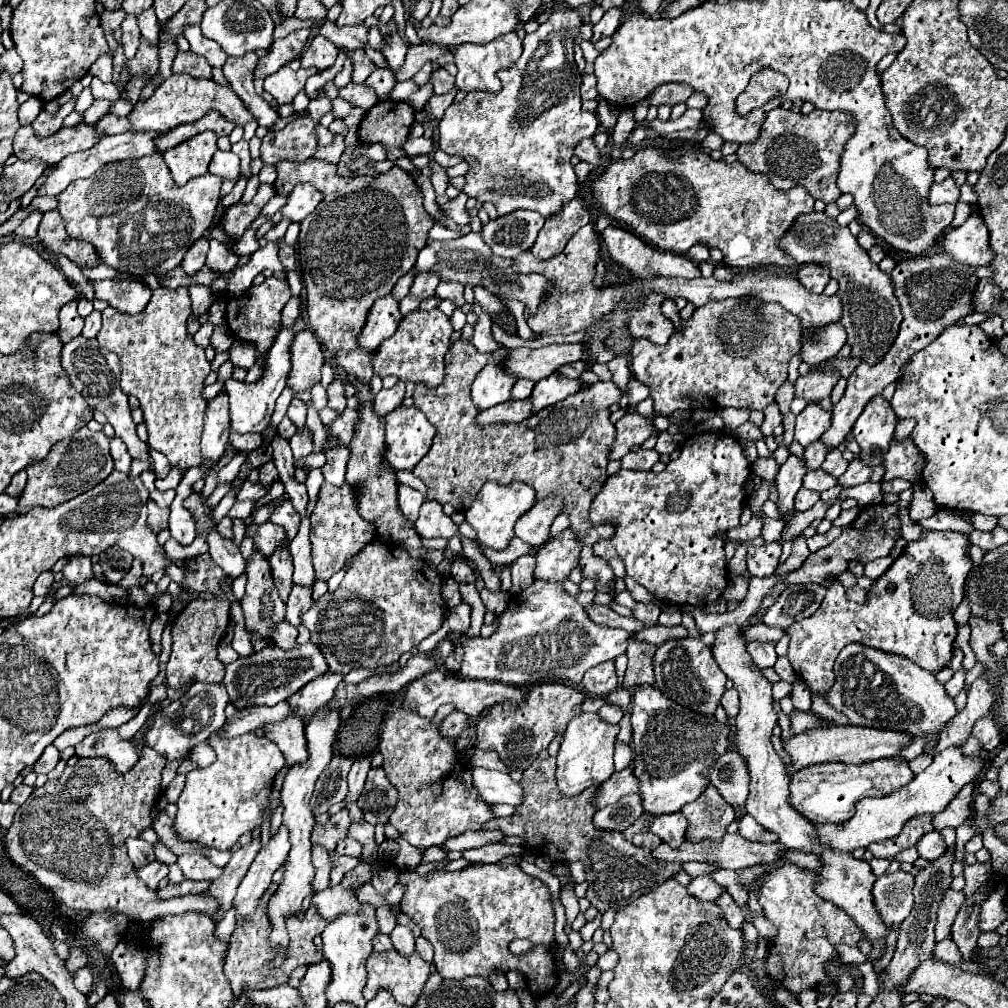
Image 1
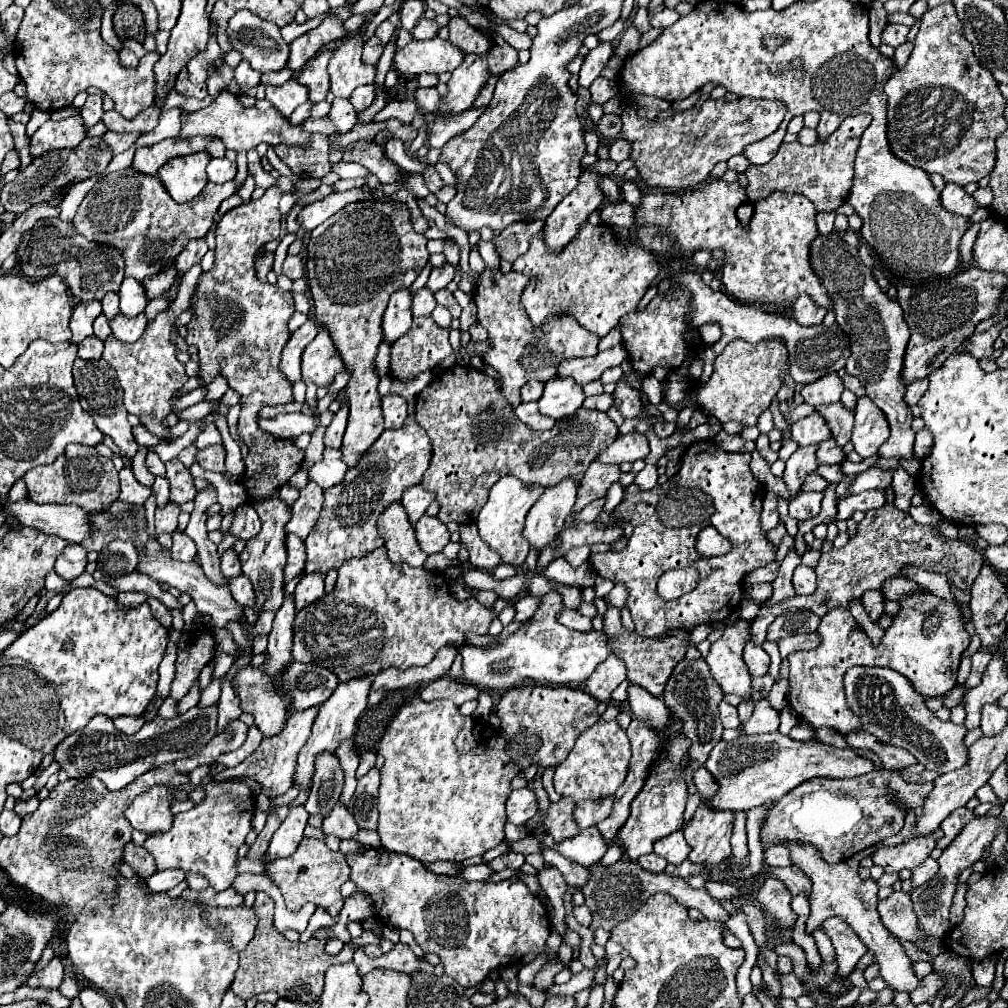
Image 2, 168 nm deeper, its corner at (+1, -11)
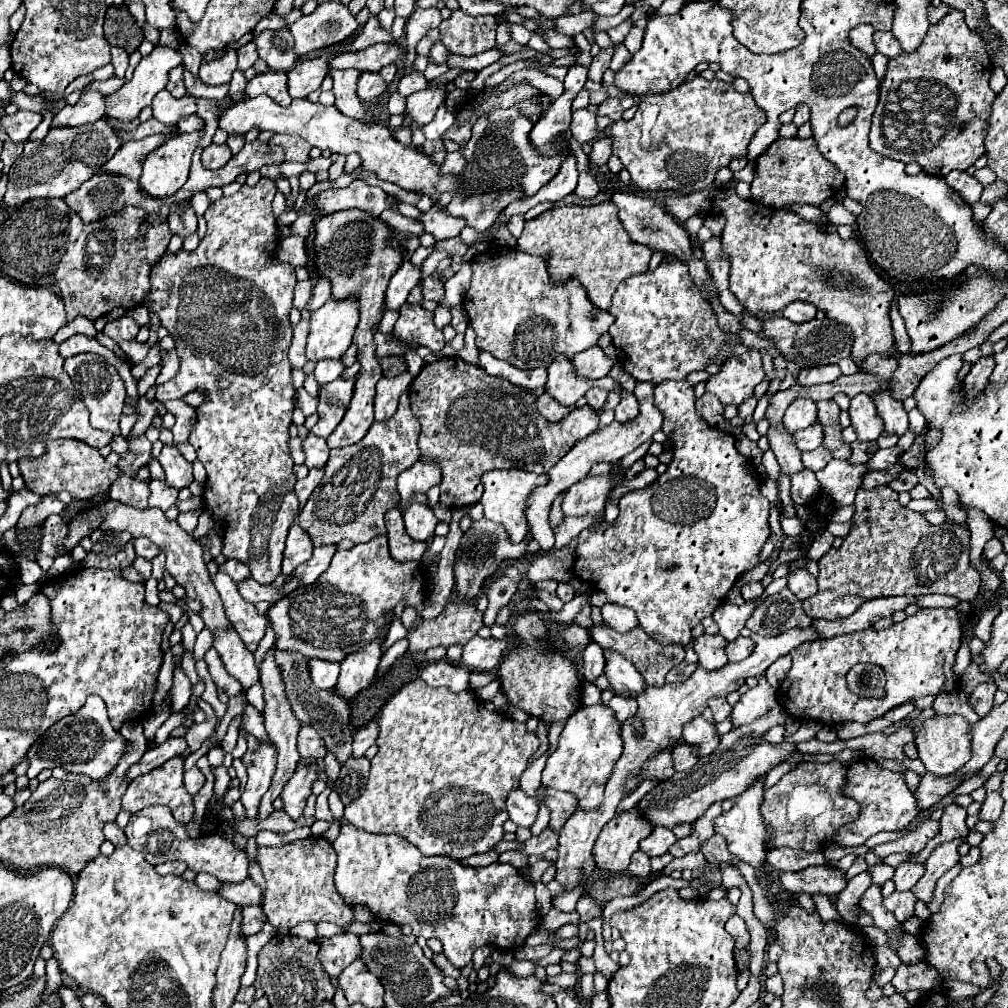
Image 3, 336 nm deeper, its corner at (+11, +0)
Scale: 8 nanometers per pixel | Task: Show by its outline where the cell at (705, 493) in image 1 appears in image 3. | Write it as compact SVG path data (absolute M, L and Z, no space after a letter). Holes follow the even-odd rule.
M687 380L661 382L661 386L655 386L655 404L665 414L663 432L673 442L673 460L667 472L661 474L665 484L653 482L643 490L627 492L619 500L621 512L611 528L603 532L593 528L583 530L579 534L573 568L575 576L583 582L595 584L595 588L607 596L607 602L635 610L643 632L653 640L663 646L687 646L693 640L693 626L715 612L715 608L725 600L727 590L733 588L739 574L757 566L759 552L769 536L769 504L763 504L763 496L759 492L761 476L757 468L737 452L735 438L725 430L721 430L723 464L719 468L711 468L711 430L719 428L709 426L697 414L695 390Z

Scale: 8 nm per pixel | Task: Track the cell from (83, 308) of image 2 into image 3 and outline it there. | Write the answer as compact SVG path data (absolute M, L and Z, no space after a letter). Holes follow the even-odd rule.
M77 318L73 324L67 324L67 326L63 326L55 336L53 336L53 342L55 344L61 344L61 342L65 342L67 338L71 338L71 336L75 336L75 334L83 334L83 336L95 336L97 334L97 330L95 330L95 326L93 326L93 322L91 320L87 320L87 318Z

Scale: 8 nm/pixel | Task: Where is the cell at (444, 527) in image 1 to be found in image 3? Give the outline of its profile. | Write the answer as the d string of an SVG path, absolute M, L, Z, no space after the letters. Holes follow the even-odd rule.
M411 504L411 506L405 510L403 520L405 520L407 534L409 534L413 540L423 540L423 542L425 542L427 538L431 538L431 536L435 534L437 518L429 506Z

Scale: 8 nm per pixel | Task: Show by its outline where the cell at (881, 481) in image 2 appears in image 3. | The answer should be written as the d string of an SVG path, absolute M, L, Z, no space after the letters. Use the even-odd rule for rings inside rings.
M893 446L893 448L887 448L887 450L879 450L879 452L875 452L875 456L867 462L867 466L869 466L871 470L891 468L891 466L899 460L901 454L903 454L903 450L901 450L899 446Z

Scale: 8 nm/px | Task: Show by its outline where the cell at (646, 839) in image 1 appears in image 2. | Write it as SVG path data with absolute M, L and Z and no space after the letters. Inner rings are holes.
M647 853L645 857L637 859L637 863L639 863L643 869L649 869L649 871L653 871L653 873L663 871L663 869L665 869L665 865L667 865L667 861L665 861L663 857L655 855L655 853Z

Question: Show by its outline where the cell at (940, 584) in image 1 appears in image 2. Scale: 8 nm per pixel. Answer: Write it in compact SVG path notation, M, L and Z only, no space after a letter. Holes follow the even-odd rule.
M923 587L907 593L897 603L899 613L893 617L891 627L885 629L879 645L873 645L865 631L857 627L849 610L834 608L821 619L817 627L821 645L811 651L795 651L787 657L791 687L789 705L811 727L831 727L839 733L859 729L859 717L847 709L841 679L843 673L853 665L891 667L903 673L915 685L915 691L923 693L925 697L947 695L955 687L961 655L971 641L967 631L961 627L959 605L941 599Z

